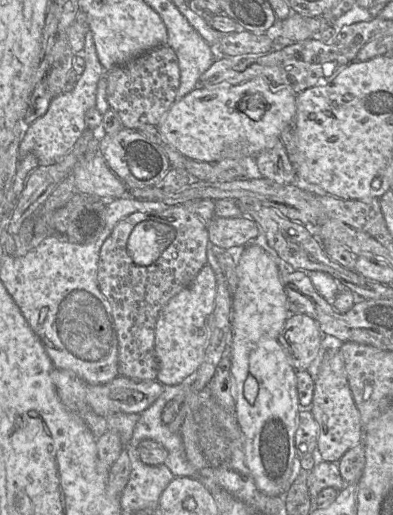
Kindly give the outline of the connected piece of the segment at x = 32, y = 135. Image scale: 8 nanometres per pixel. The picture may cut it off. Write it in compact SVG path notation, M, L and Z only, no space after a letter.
M92 32L85 34L82 56L85 67L74 89L54 97L51 100L47 112L23 129L22 139L18 148L20 160L27 154L33 153L37 157L39 165L52 165L71 150L85 130L85 113L88 109L95 107L97 83L99 79L106 74L97 56Z

